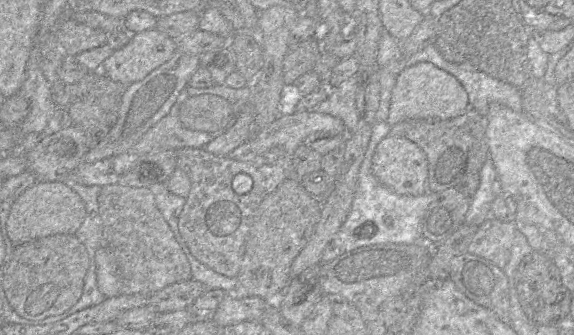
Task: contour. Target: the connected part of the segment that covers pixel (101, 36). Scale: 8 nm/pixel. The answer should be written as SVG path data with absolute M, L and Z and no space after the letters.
M72 17L67 21L61 21L54 31L56 39L69 57L102 46L107 40L104 31L79 23Z

